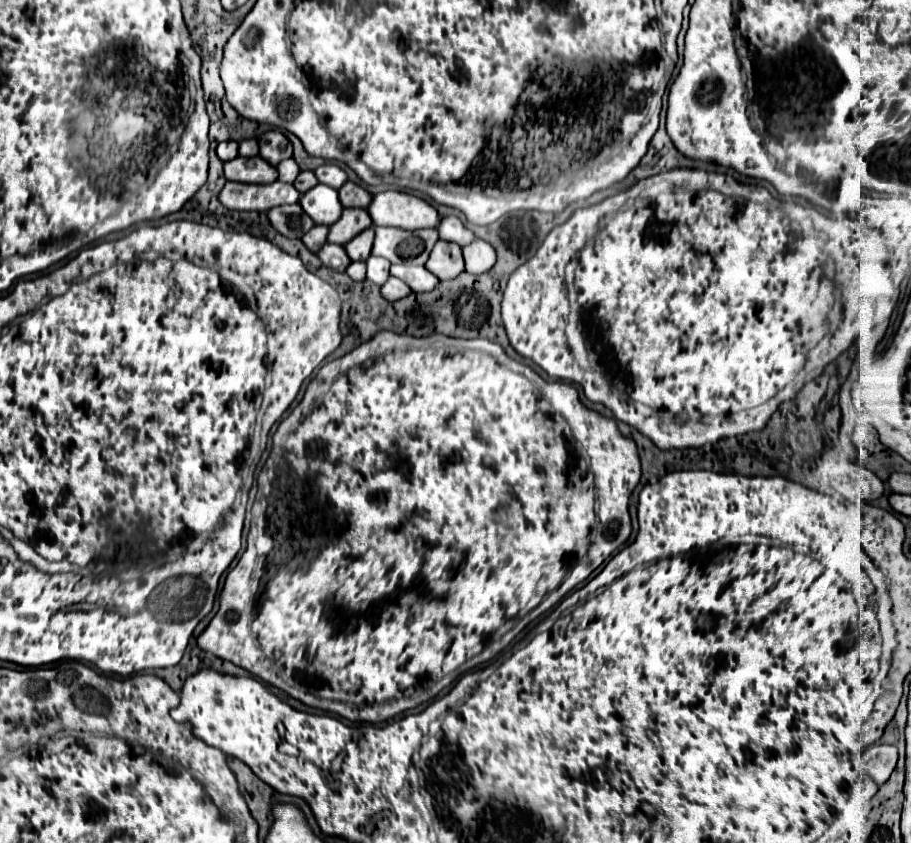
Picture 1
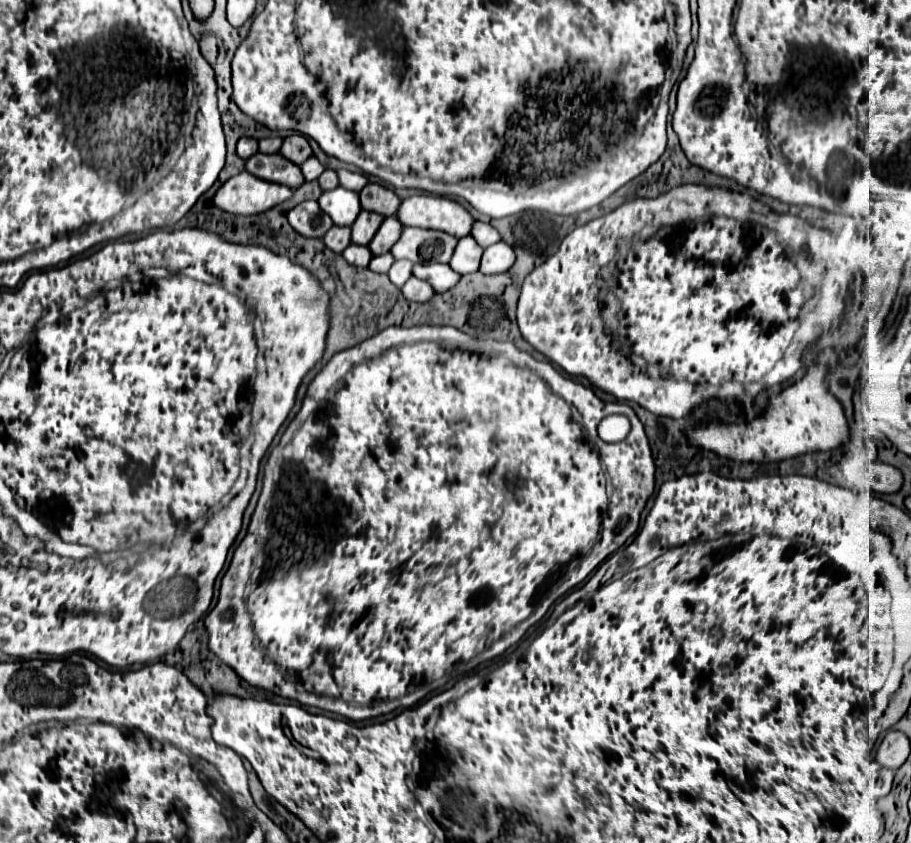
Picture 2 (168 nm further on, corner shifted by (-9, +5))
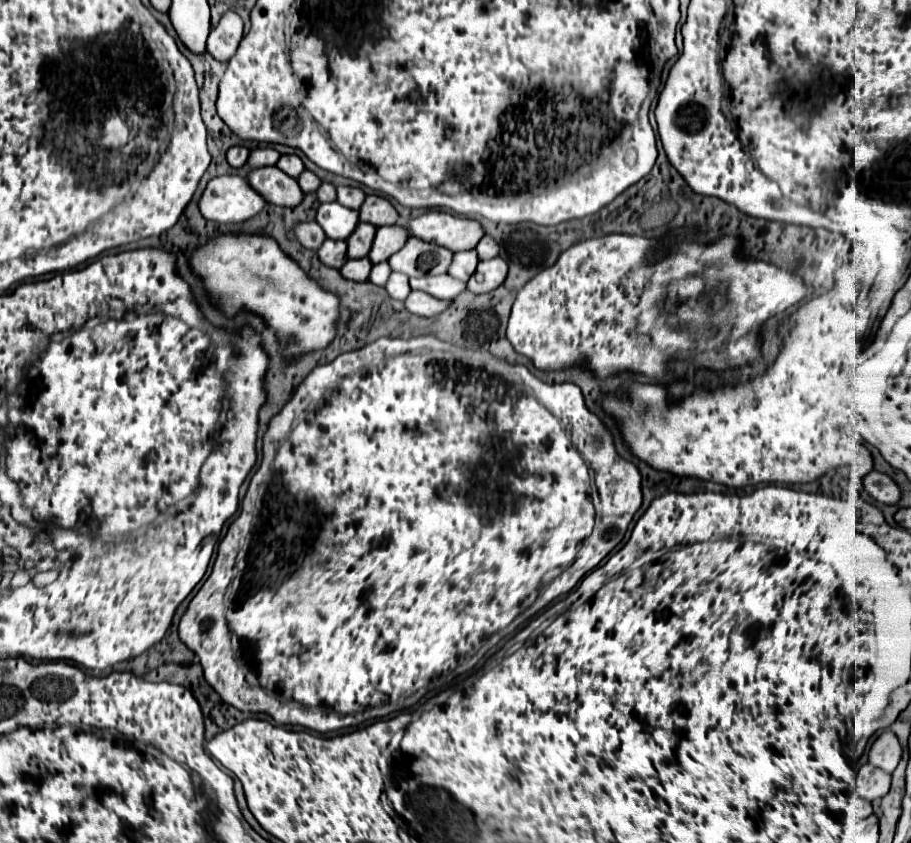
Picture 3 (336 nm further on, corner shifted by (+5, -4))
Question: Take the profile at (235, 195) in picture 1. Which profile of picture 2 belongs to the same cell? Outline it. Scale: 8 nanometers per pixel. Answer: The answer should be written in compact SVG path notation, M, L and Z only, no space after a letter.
M241 172L233 178L229 178L215 194L213 202L217 208L229 212L229 214L261 214L287 198L291 198L293 190L281 184L273 184L267 180L261 180L249 172Z

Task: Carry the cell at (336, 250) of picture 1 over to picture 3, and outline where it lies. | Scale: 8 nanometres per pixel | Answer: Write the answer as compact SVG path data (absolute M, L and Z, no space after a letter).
M363 257L363 259L347 259L345 265L339 271L341 271L341 275L345 279L351 279L351 281L367 281L369 271L371 271L371 261L367 257Z

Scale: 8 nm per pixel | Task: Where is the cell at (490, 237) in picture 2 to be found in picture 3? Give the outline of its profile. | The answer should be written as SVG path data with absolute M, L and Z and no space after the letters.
M485 235L485 237L477 243L475 251L477 251L479 259L493 259L493 257L497 257L497 253L499 253L499 245L497 245L497 241L495 241L493 237Z

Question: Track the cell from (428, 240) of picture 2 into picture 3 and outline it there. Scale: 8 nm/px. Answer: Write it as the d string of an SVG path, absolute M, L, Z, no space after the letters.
M409 237L403 249L389 257L389 265L393 271L405 273L409 277L421 277L433 271L433 275L441 275L447 271L453 253L435 243L421 241L417 237Z

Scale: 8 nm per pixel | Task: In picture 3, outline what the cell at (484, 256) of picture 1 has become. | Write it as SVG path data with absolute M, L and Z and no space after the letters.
M501 257L479 261L477 271L467 281L467 289L471 293L489 293L499 287L507 277L507 263Z

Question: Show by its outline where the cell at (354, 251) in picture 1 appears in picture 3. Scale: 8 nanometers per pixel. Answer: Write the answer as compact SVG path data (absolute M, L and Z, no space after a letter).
M389 225L389 227L379 227L373 239L373 247L369 251L369 261L371 263L381 263L387 261L395 251L399 251L405 241L407 241L409 233L405 227L401 225Z

